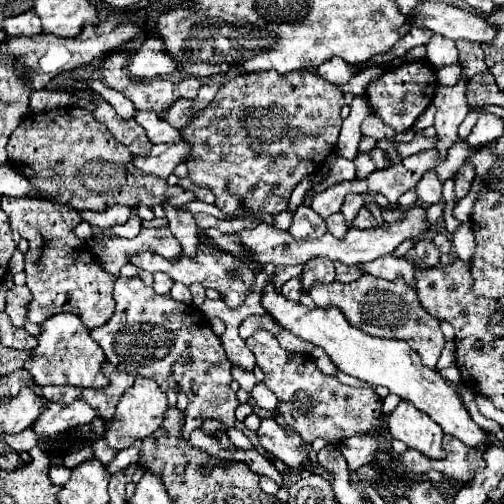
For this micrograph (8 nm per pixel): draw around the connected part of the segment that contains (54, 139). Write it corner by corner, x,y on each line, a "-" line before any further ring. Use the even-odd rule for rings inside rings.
58,107
52,111
30,113
22,119
22,125
14,129
6,145
10,153
10,165
36,185
42,199
58,201
76,211
96,211
102,213
108,207
120,205
164,205
170,203
180,207
194,201
194,193
182,187
170,187
164,179
152,175
142,175
130,163
132,153
126,145
120,145
106,125
98,123
92,113
76,107

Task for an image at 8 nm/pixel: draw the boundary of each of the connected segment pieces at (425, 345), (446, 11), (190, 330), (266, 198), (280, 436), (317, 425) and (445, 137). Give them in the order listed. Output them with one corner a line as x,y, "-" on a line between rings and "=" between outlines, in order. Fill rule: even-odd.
364,273
360,279
346,285
340,281
316,283
306,289
306,295
310,295
318,307
338,307
352,325
368,335
404,339
422,357
424,365
436,369
436,361
444,347
444,335
438,327
440,321
422,309
416,291
410,289
402,279
386,281
=
424,1
410,19
414,25
426,27
454,41
468,39
476,43
490,43
498,33
498,27
490,25
480,13
438,1
=
118,277
114,299
114,317
106,325
90,331
90,337
104,349
106,359
124,373
154,379
162,391
182,391
188,397
184,425
186,441
204,419
216,419
226,429
232,429
236,423
234,411
238,407
236,393
230,387
232,363
224,353
220,337
214,335
204,319
170,295
158,295
136,277
=
308,69
286,75
258,71
246,73
236,81
228,81
216,93
214,101
210,101
206,109
198,111
180,131
192,145
192,153
186,161
188,175
192,183
214,193
216,207
226,215
240,215
244,211
266,211
276,215
288,207
294,187
306,175
322,169
324,159
334,151
342,127
342,105
342,91
=
262,419
258,429
258,441
260,445
274,455
276,459
284,461
290,467
306,467
308,455
302,453
300,437
290,437
284,433
284,429
274,419
=
258,331
248,338
246,345
254,353
258,367
264,371
264,385
278,397
284,421
298,425
296,431
304,441
312,443
316,437
324,437
326,441
344,441
346,437
382,425
382,399
372,389
354,389
342,385
336,377
322,375
312,357
282,349
272,333
=
462,77
456,85
444,87
438,85
436,93
432,97
436,111
436,133
440,137
438,151
440,151
440,161
446,157
446,151
450,145
454,145
458,137
458,127
470,113
470,107
466,107
466,77

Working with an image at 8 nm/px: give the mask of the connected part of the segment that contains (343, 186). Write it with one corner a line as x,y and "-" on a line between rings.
356,179
352,183
350,181
344,181
344,183
338,183
338,185
332,185
326,191
314,195
310,207
320,217
328,217
328,215
340,211
346,195
350,195
350,193
366,193
368,187
370,187
370,181
368,179

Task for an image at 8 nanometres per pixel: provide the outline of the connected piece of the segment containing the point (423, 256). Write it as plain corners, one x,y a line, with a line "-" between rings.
428,239
418,241
416,247
414,247
414,251
416,251
416,255
420,257
420,261
422,261
424,265
430,265
430,267
438,265
440,251
438,251
438,247
436,247
432,241
428,241

